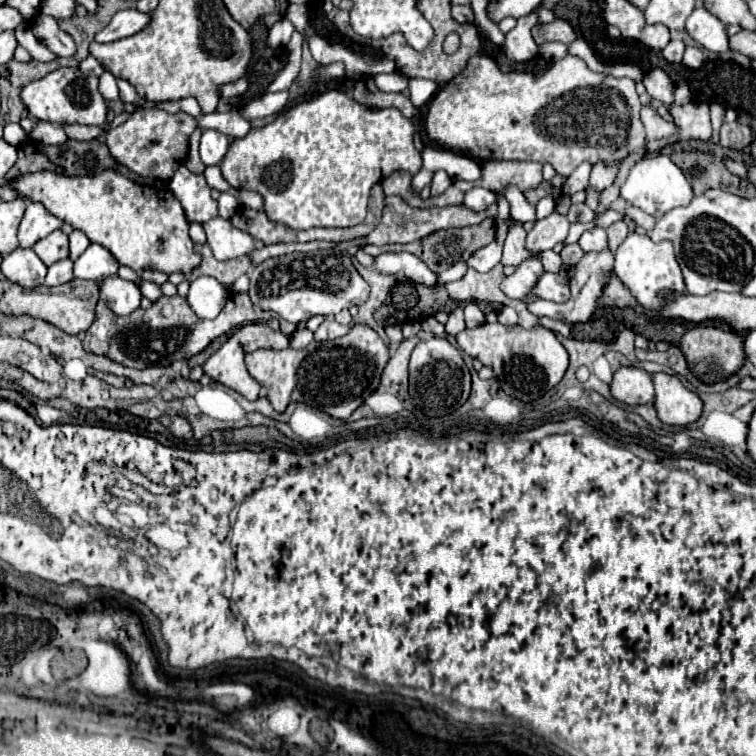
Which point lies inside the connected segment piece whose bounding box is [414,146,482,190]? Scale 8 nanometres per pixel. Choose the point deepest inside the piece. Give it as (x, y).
(459, 166)

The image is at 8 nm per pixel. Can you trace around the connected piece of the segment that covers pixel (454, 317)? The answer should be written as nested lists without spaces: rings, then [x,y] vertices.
[[[458,306],[454,312],[450,312],[448,316],[448,322],[446,322],[446,332],[448,334],[458,334],[462,332],[466,326],[464,326],[464,314],[462,314],[462,308]]]

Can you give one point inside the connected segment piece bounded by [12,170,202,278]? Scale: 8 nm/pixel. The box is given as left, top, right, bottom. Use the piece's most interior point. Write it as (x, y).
(143, 227)

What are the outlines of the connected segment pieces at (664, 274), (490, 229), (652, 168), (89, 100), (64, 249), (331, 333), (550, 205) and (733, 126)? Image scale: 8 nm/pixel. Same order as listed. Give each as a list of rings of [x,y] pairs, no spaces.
[[[630,232],[626,240],[620,244],[616,250],[616,262],[614,262],[614,272],[616,276],[630,288],[630,292],[638,298],[640,306],[646,306],[648,310],[658,308],[662,304],[662,298],[658,298],[658,290],[674,290],[674,292],[684,292],[684,278],[680,272],[680,266],[674,256],[672,242],[652,242],[646,234],[636,234]]]
[[[480,222],[466,228],[448,228],[414,242],[414,254],[426,262],[432,272],[448,270],[452,264],[466,260],[476,250],[488,246],[496,236],[494,222]]]
[[[658,154],[658,156],[642,158],[640,162],[634,164],[634,168],[630,170],[630,174],[622,186],[622,198],[628,204],[652,214],[654,218],[660,218],[662,214],[666,214],[672,208],[688,206],[690,200],[694,198],[694,192],[692,192],[690,182],[682,174],[682,170],[666,154]]]
[[[60,68],[56,72],[50,72],[48,76],[30,82],[22,90],[22,102],[26,104],[30,116],[54,124],[104,124],[108,104],[98,92],[98,78],[96,76],[84,76],[78,68]]]
[[[54,230],[34,244],[34,252],[46,266],[52,266],[54,262],[68,258],[68,236],[62,230]]]
[[[324,320],[318,330],[314,332],[314,340],[336,340],[340,336],[346,336],[350,330],[350,326],[338,324],[336,320]]]
[[[544,197],[536,205],[536,217],[538,220],[548,217],[555,211],[556,200],[550,197]]]
[[[724,122],[720,128],[720,146],[728,146],[732,150],[744,150],[752,142],[752,132],[746,124],[740,122]]]

